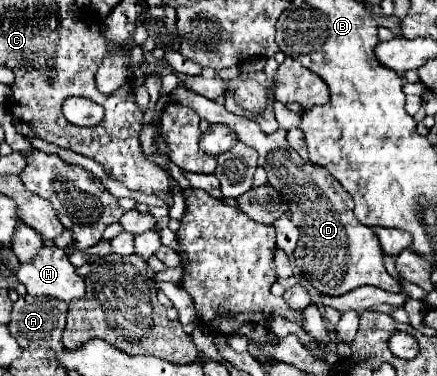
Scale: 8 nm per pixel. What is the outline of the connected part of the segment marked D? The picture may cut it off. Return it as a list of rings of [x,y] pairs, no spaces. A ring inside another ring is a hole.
[[[177,87],[171,93],[171,99],[187,107],[193,107],[199,113],[199,117],[207,119],[209,123],[229,125],[239,141],[257,149],[259,165],[267,171],[269,183],[273,187],[279,187],[279,193],[291,207],[291,221],[299,229],[297,249],[293,253],[297,269],[321,295],[337,297],[363,285],[379,287],[389,293],[401,291],[399,283],[385,269],[383,251],[377,235],[371,227],[365,227],[355,219],[353,197],[343,189],[343,185],[337,179],[333,179],[333,175],[327,175],[327,169],[303,161],[299,153],[291,149],[291,145],[287,143],[285,129],[277,129],[275,133],[263,133],[255,121],[233,115],[223,105],[207,97],[195,95],[185,87]]]

